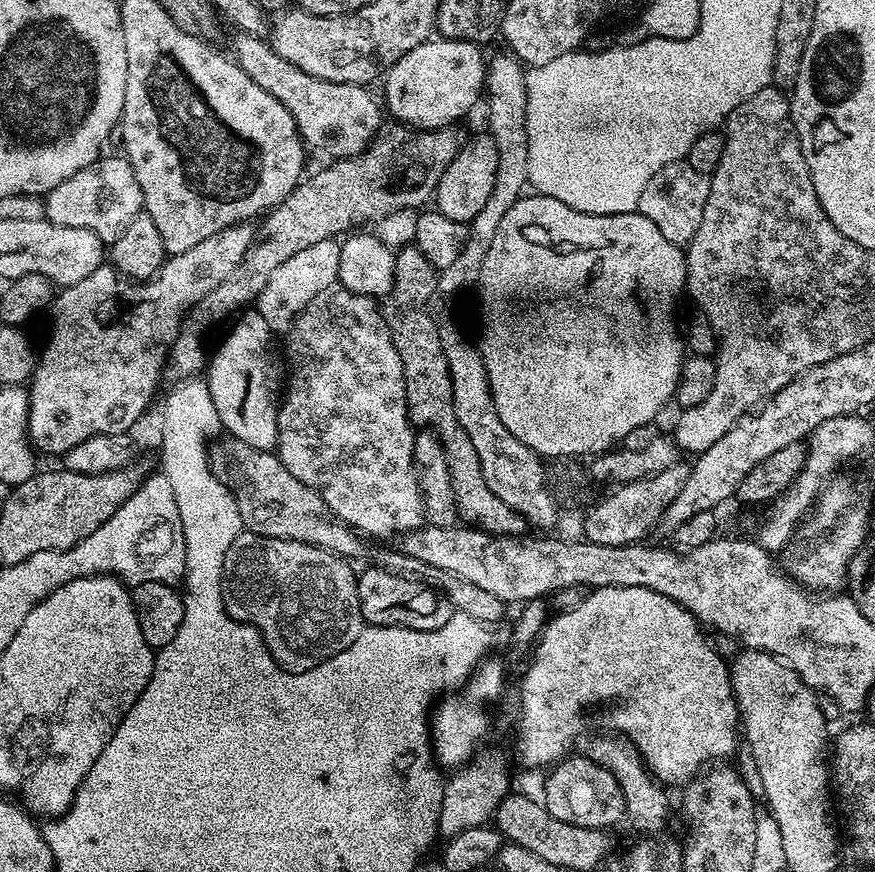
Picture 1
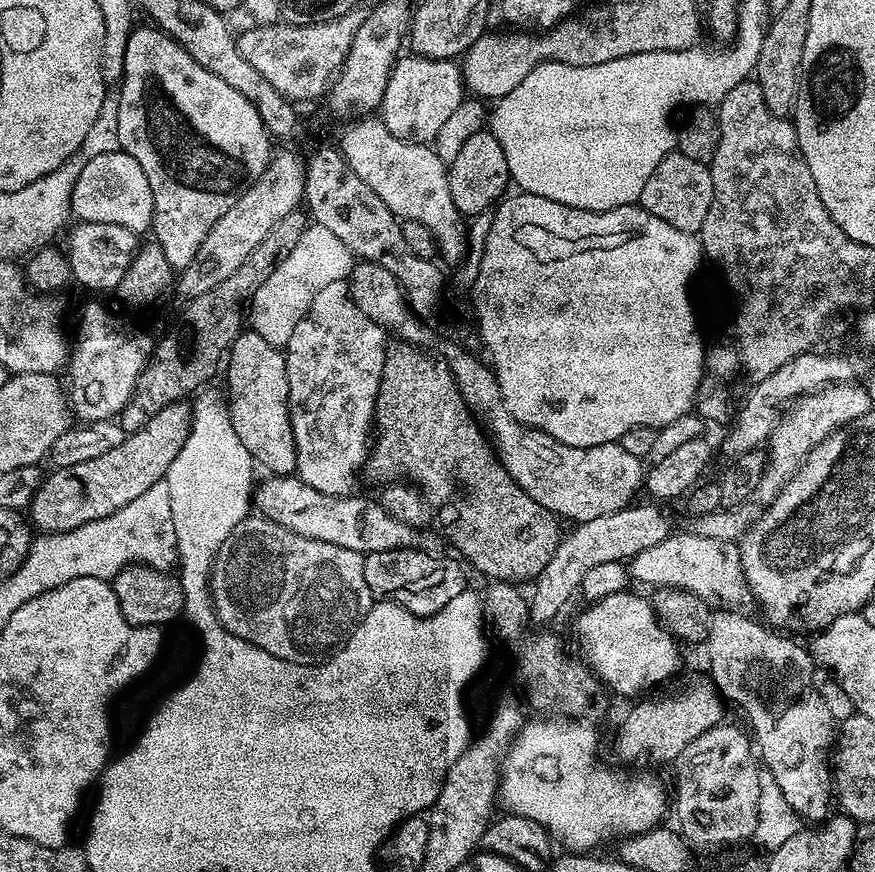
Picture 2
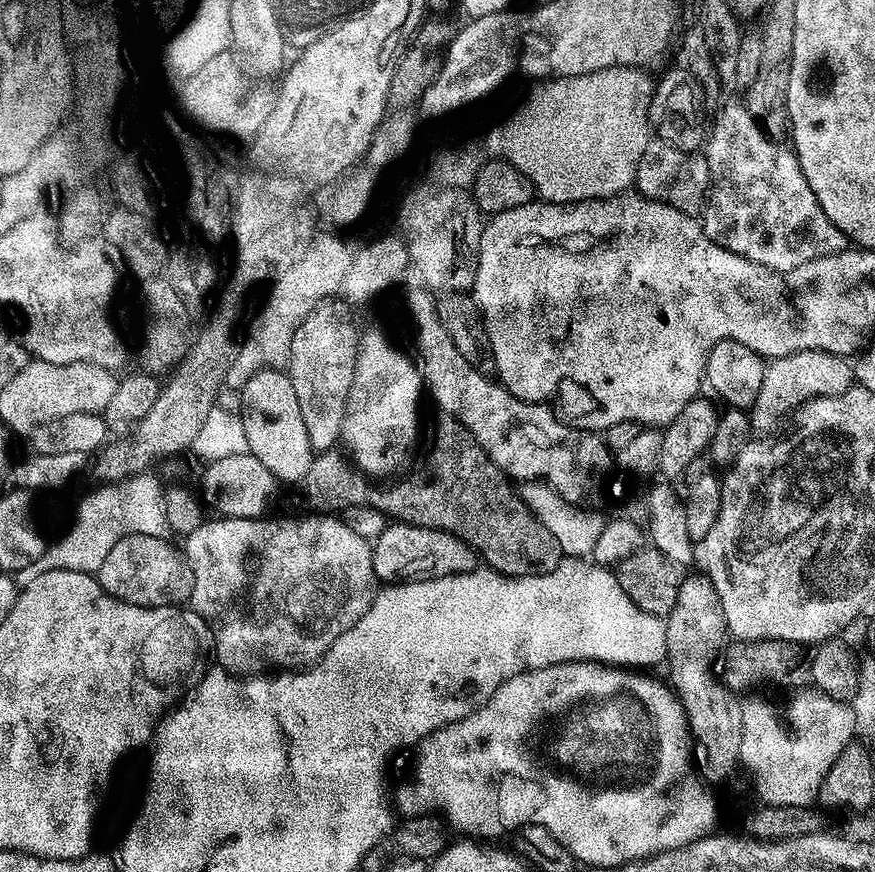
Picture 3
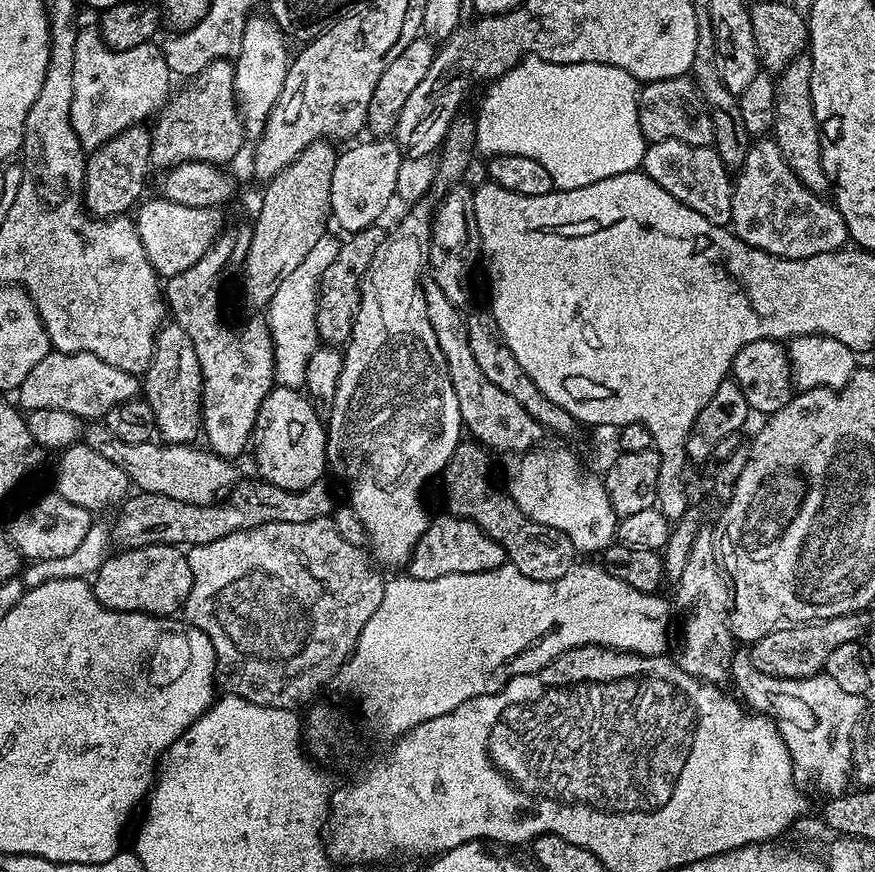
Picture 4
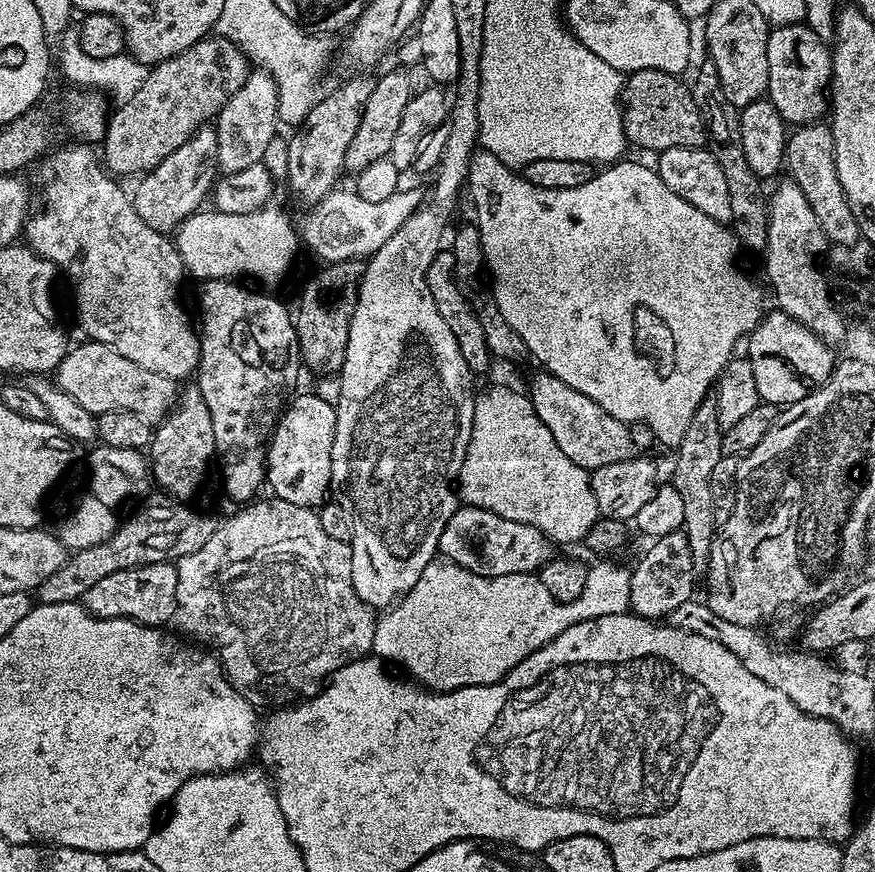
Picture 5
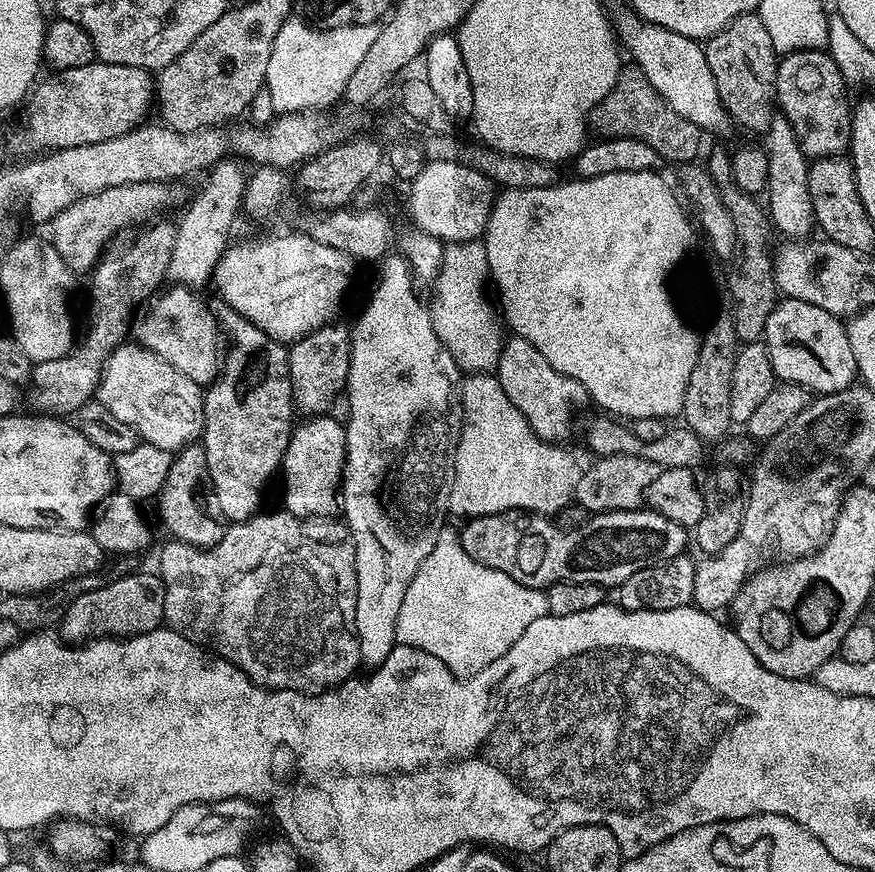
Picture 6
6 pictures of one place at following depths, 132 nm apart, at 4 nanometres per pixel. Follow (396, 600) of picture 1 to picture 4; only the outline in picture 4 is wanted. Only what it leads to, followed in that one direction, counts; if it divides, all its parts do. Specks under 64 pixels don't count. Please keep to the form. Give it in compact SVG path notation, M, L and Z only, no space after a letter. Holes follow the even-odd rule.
M443 514L429 523L426 534L418 538L412 556L406 565L407 575L416 580L433 580L450 574L478 574L493 572L506 563L504 547L490 534L486 534L474 522L466 518L458 518L451 514Z

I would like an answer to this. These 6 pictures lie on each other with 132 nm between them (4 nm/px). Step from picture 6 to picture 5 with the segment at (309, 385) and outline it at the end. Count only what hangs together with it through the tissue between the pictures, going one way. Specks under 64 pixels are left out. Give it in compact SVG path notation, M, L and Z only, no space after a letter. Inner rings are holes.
M363 259L334 261L325 263L321 272L316 272L304 284L300 292L300 305L294 308L294 323L296 325L296 337L300 347L301 361L315 374L336 374L346 363L348 351L346 342L350 338L350 318L354 314L356 305L356 292L360 289L360 280L364 277Z

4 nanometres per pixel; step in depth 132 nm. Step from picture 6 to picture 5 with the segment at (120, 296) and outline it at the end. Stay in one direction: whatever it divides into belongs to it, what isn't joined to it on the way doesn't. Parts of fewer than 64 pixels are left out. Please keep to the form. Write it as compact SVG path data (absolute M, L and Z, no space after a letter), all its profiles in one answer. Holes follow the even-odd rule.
M212 126L199 128L157 168L139 177L140 185L137 186L136 192L131 193L132 205L138 218L142 218L142 222L146 222L146 226L154 230L165 234L175 233L182 221L205 207L204 199L209 199L219 172L216 129Z

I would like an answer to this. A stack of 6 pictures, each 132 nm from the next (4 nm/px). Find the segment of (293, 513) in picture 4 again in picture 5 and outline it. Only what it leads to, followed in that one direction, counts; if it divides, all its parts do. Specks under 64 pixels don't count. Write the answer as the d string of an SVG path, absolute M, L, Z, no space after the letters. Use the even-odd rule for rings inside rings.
M163 498L164 500L152 500L149 499L147 502L149 504L144 504L140 509L137 510L133 516L128 516L119 521L116 525L116 532L114 534L110 534L110 538L106 538L106 542L98 542L98 546L90 546L86 550L82 550L81 552L72 552L71 555L65 559L64 564L58 569L54 570L54 574L50 574L50 578L46 578L46 582L42 582L40 587L35 589L34 596L39 603L42 604L53 604L54 602L80 602L83 601L84 595L86 594L86 590L92 589L94 585L99 582L101 578L106 578L109 574L118 574L118 570L126 570L127 568L137 568L138 566L146 566L147 564L166 564L169 562L175 562L177 560L181 560L186 554L194 554L194 550L198 550L203 544L210 539L210 534L214 534L214 530L216 529L216 525L218 523L217 517L207 516L204 512L199 512L198 509L192 508L191 503L185 502L183 500L178 500L175 498Z

